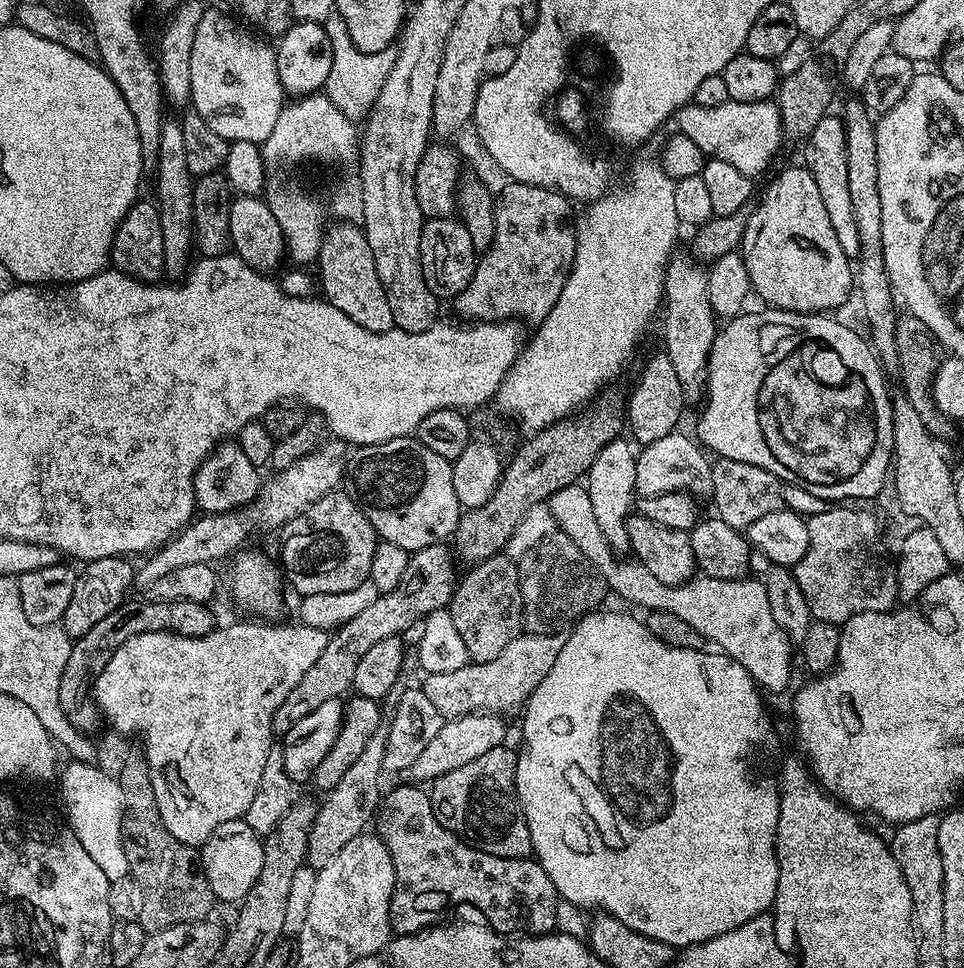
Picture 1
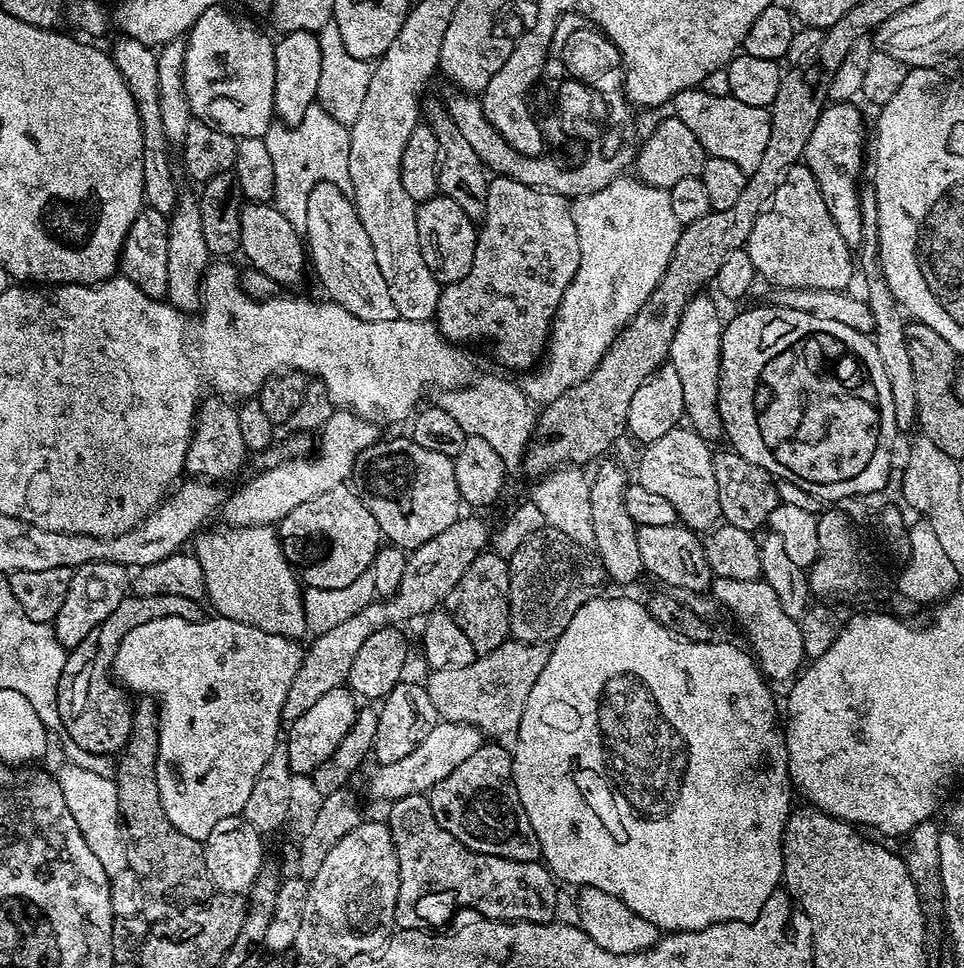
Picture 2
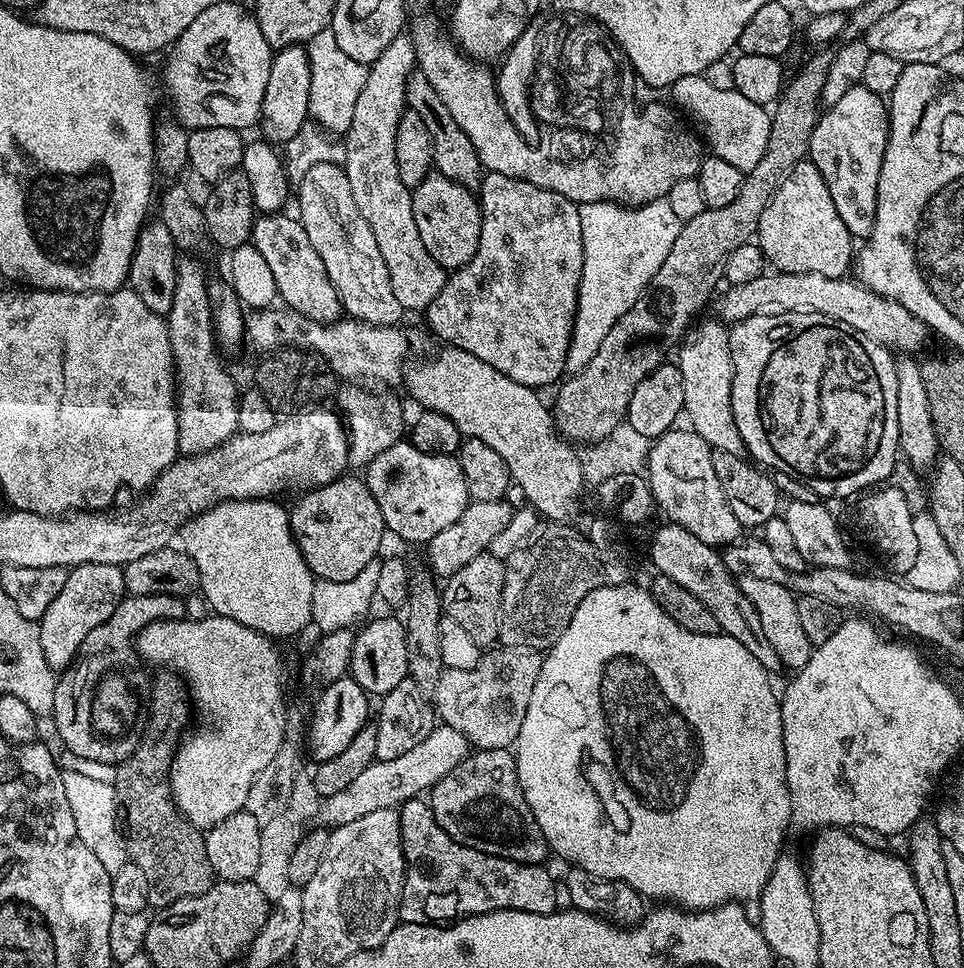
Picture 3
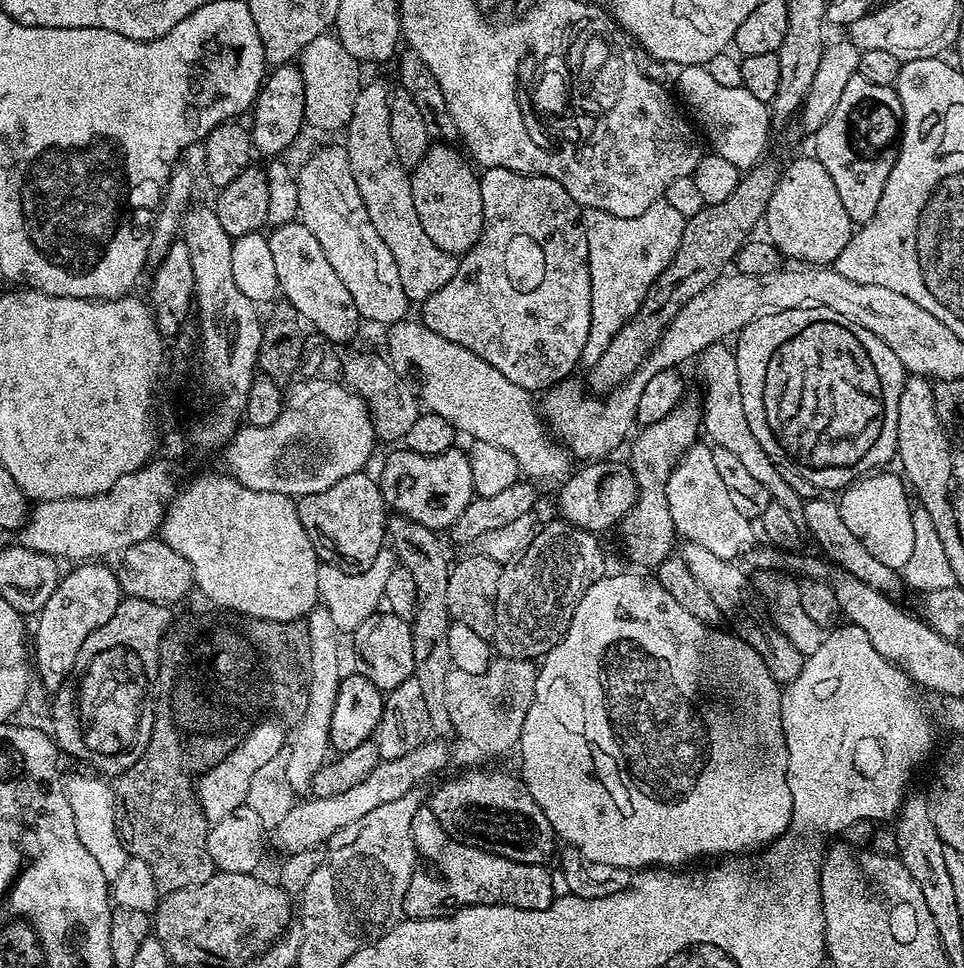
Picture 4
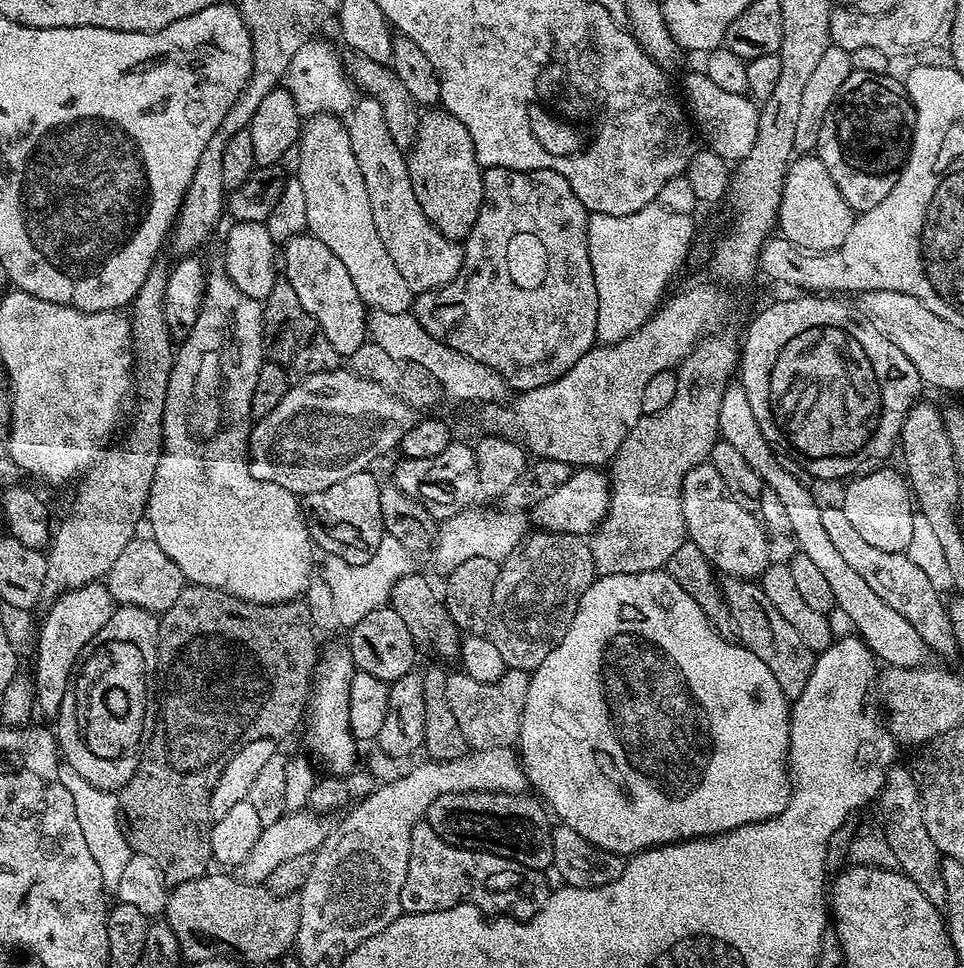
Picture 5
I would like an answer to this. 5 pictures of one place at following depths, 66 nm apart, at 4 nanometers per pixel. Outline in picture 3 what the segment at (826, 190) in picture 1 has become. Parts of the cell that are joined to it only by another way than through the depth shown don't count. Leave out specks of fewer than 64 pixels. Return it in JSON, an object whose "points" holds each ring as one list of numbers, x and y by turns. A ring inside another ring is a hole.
{"points":[[862,86,846,90,840,101,827,105,826,111,817,120,814,134,810,134,810,146,807,159,816,167,819,183,830,190,830,198,834,198,834,210,838,210,838,218,850,230,853,241,864,242,872,235,876,221,876,199,878,198,878,178,882,174,882,162,888,145,888,109,885,97,874,94]]}

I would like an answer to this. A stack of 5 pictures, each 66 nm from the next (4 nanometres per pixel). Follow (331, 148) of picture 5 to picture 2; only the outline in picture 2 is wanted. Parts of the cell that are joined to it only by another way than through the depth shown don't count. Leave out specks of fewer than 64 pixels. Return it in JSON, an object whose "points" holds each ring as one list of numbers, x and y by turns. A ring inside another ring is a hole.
{"points":[[322,181,314,186,309,194,309,209,306,210,306,252,310,257,310,268,316,271,322,287,328,291,327,299,333,304,342,306,354,314,354,318,362,318,366,322,390,322,397,319,394,302,390,298,390,290,386,286,386,278,382,278,382,270,378,270,378,258,374,258,374,246,370,246,370,234,366,234,366,226,356,213,356,205,338,186]]}

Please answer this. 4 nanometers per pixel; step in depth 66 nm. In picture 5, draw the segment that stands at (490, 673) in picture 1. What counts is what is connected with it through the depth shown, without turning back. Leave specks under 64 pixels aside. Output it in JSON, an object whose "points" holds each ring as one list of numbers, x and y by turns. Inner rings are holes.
{"points":[[506,670,502,678,494,682,474,682,474,678,463,674,449,675,446,701,465,735,467,747,479,750,515,745,520,738,520,719,526,706,526,690,530,690,530,676,524,670]]}

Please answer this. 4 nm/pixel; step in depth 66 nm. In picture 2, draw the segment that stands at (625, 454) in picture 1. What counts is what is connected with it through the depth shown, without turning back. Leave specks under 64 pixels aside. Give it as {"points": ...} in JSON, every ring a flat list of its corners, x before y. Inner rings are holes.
{"points":[[601,463,590,480,590,526,594,526,594,556,604,568,605,577,616,584,632,584,642,576,642,554,638,551,637,524,626,511,624,489,630,476,620,464]]}

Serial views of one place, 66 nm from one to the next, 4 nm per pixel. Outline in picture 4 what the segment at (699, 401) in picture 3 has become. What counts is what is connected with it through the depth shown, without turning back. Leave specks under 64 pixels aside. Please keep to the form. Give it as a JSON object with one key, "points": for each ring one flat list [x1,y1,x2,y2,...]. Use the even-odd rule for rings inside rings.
{"points":[[724,342,711,344,705,352,700,353,699,364,700,372,708,383,708,389,705,390,704,396,702,395,703,435,709,436,707,439,715,447,730,450,730,454,735,454,744,464,746,471,756,481,762,482,766,490,770,490,775,503,786,506,786,510,790,510,793,514,799,513,802,508,800,495,796,493,794,486,790,486,790,482,786,482,781,465,775,464,770,454,766,454,766,450,758,446,758,438,754,438,754,433,750,430,750,422,746,422,746,410,742,410,742,390,738,382,738,362,735,351]]}

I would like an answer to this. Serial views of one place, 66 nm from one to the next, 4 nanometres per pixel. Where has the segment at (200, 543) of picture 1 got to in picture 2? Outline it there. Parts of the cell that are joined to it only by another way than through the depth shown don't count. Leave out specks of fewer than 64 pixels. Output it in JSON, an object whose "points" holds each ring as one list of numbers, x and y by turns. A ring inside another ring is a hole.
{"points":[[336,410,323,426,320,438,320,449,313,460,308,458,292,458,277,468,260,472,245,488,229,495,222,505,225,525,228,526,276,526,290,514,290,510,302,506,302,502,310,502,310,498,318,498,318,494,326,494,326,490,334,490,345,483,344,480,353,475,356,459,362,450,381,439,381,429,373,421,357,416,351,410]]}

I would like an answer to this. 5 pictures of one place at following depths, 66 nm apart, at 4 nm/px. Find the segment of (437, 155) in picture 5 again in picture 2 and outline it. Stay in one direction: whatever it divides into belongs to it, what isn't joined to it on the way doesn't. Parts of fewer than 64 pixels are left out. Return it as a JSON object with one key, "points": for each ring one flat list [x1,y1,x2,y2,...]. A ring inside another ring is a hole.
{"points":[[437,194,428,200,421,200,416,206,416,221,418,222,418,246,422,246,422,258,426,258,426,266,430,266,430,274,440,285,453,284,474,266,474,246,476,245,477,225,454,202,454,198]]}

